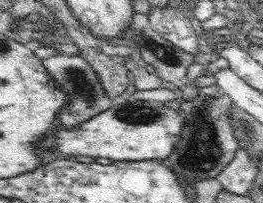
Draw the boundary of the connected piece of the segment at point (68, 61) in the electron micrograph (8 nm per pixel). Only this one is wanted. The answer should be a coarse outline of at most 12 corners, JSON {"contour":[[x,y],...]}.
{"contour":[[81,56],[42,60],[70,92],[58,115],[67,129],[111,107],[90,64]]}

